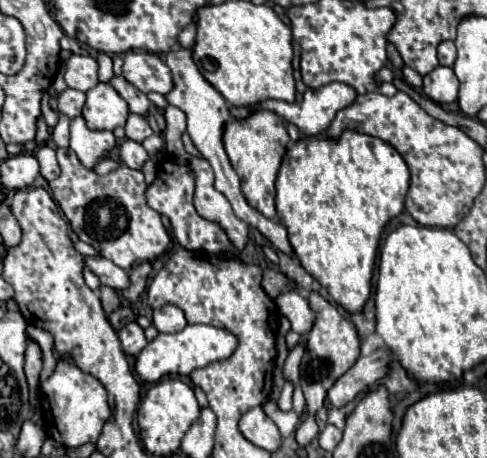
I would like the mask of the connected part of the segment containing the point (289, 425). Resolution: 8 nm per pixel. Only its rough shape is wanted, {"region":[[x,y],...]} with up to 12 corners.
{"region":[[276,400],[262,408],[274,420],[284,438],[296,430],[300,416],[294,410],[282,412]]}

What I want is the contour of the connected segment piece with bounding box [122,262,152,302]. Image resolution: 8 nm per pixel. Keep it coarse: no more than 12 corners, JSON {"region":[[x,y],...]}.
{"region":[[138,264],[128,272],[130,286],[122,296],[130,302],[146,288],[152,266]]}

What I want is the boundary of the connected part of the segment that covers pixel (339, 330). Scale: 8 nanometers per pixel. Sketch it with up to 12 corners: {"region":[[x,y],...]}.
{"region":[[320,294],[306,336],[300,386],[308,414],[356,362],[356,328]]}

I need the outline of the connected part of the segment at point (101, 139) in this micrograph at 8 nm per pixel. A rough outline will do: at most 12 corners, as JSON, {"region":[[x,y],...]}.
{"region":[[70,122],[70,148],[92,170],[116,148],[108,130]]}

